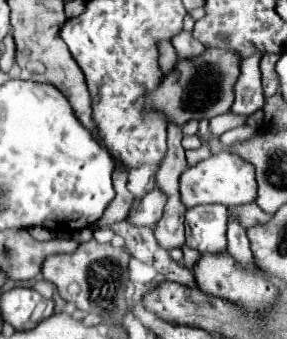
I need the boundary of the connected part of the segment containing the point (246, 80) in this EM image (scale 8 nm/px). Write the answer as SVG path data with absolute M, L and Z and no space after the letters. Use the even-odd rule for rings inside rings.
M252 53L252 57L242 61L242 73L236 81L236 101L232 105L234 115L252 115L254 111L262 109L264 95L260 87L260 59L264 53Z

